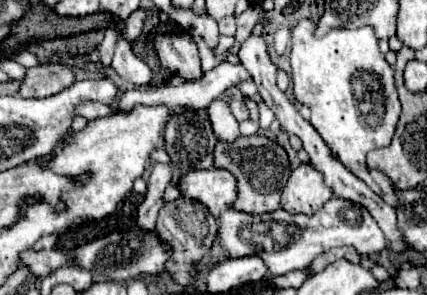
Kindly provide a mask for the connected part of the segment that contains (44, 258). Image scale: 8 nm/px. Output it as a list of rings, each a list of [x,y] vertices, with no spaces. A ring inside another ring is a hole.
[[[26,250],[20,260],[24,264],[28,264],[30,272],[36,278],[46,278],[48,274],[52,274],[58,268],[64,266],[74,266],[74,256],[66,254],[66,252],[58,252],[58,250],[42,250],[42,252],[34,252],[34,250]]]

